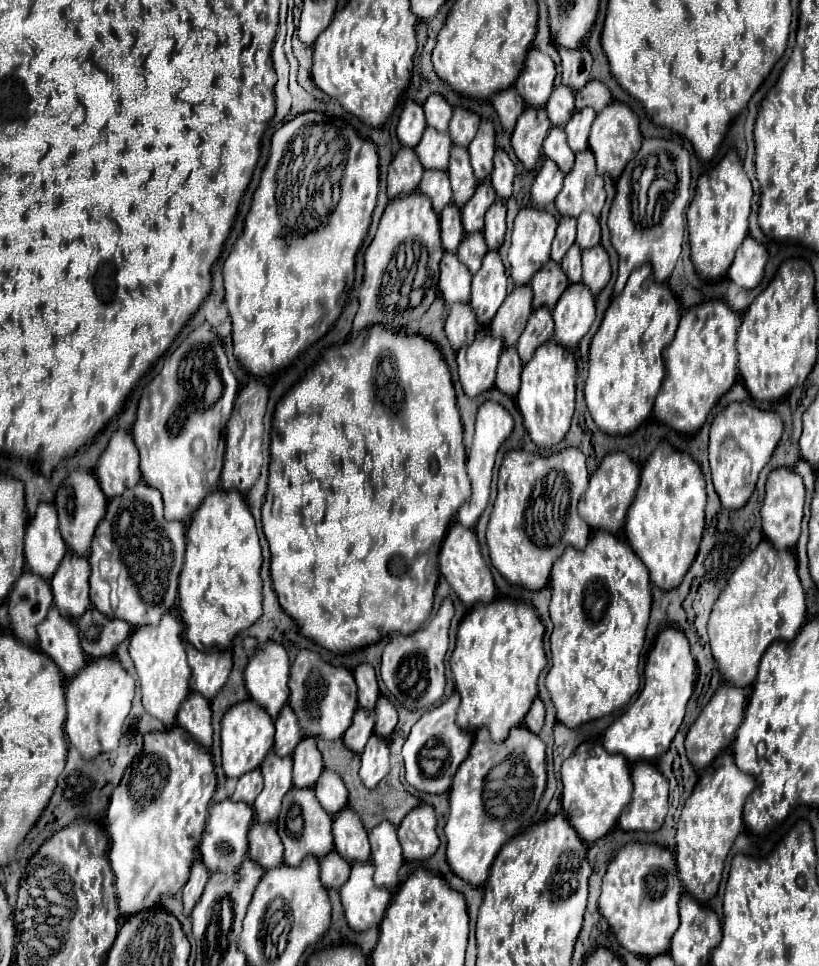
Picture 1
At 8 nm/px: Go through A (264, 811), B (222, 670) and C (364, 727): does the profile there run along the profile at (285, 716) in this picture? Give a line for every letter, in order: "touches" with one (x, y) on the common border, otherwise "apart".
A: touches (280, 755)
B: apart
C: apart

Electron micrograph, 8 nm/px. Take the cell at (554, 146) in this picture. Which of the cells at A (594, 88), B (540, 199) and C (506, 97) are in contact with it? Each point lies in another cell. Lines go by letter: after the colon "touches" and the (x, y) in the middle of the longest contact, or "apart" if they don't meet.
A: apart
B: touches (555, 163)
C: apart

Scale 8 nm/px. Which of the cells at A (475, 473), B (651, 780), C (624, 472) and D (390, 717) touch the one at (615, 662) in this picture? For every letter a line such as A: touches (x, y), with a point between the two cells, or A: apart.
A: apart
B: apart
C: touches (605, 531)
D: apart

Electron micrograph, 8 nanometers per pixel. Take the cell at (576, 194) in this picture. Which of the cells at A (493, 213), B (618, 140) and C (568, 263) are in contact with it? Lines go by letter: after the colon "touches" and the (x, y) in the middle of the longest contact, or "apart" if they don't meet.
A: apart
B: touches (595, 162)
C: apart

